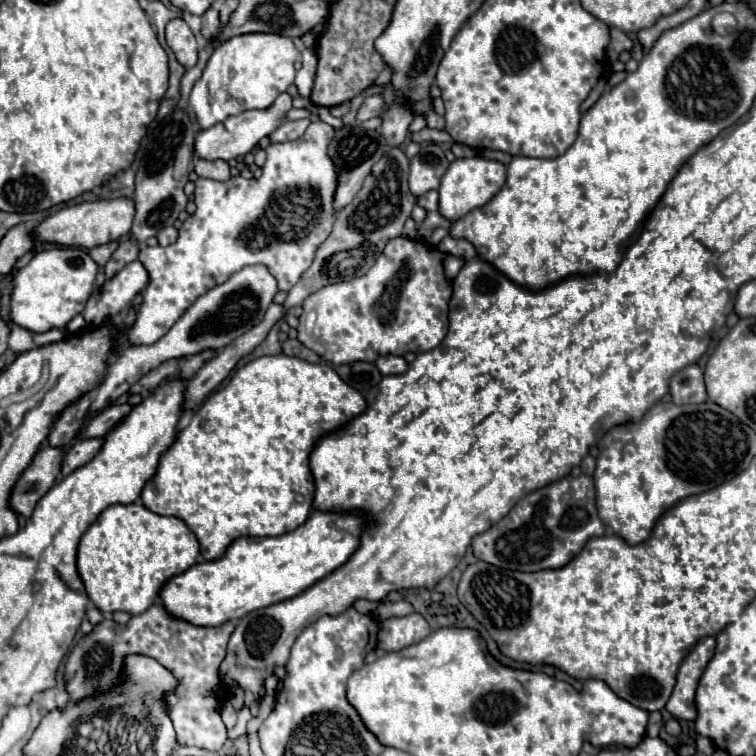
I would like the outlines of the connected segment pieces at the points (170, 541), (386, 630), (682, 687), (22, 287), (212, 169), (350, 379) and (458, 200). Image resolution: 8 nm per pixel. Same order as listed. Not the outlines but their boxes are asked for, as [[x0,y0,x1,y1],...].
[[78,504,198,616],[378,612,430,652],[666,636,716,720],[10,248,98,334],[194,158,230,182],[336,362,382,392],[438,156,506,222]]

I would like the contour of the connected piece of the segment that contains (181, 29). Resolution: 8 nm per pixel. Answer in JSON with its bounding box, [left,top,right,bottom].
[166,18,198,68]

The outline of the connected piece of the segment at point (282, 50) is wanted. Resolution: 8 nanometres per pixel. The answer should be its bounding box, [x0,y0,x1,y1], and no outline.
[190,34,298,130]

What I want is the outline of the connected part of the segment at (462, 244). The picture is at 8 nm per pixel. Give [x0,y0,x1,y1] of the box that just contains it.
[438,236,476,260]

